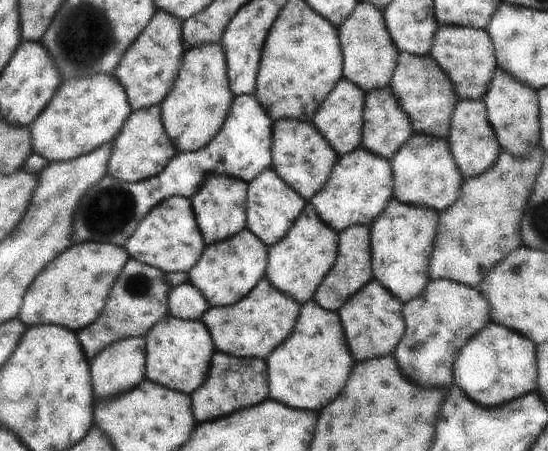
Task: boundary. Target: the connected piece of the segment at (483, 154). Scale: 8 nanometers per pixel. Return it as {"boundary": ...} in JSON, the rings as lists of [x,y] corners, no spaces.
{"boundary":[[[460,100],[453,114],[453,130],[450,131],[448,141],[461,175],[466,178],[481,175],[496,162],[500,154],[500,142],[496,130],[490,124],[488,109],[483,100]]]}

